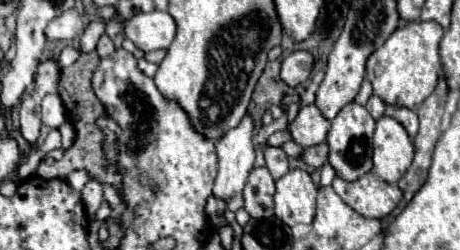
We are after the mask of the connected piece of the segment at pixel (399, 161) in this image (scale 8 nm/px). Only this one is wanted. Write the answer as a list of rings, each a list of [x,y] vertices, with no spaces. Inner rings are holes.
[[[388,115],[376,121],[372,149],[371,172],[386,183],[396,183],[398,179],[402,179],[414,157],[412,139],[404,131],[404,127]]]

